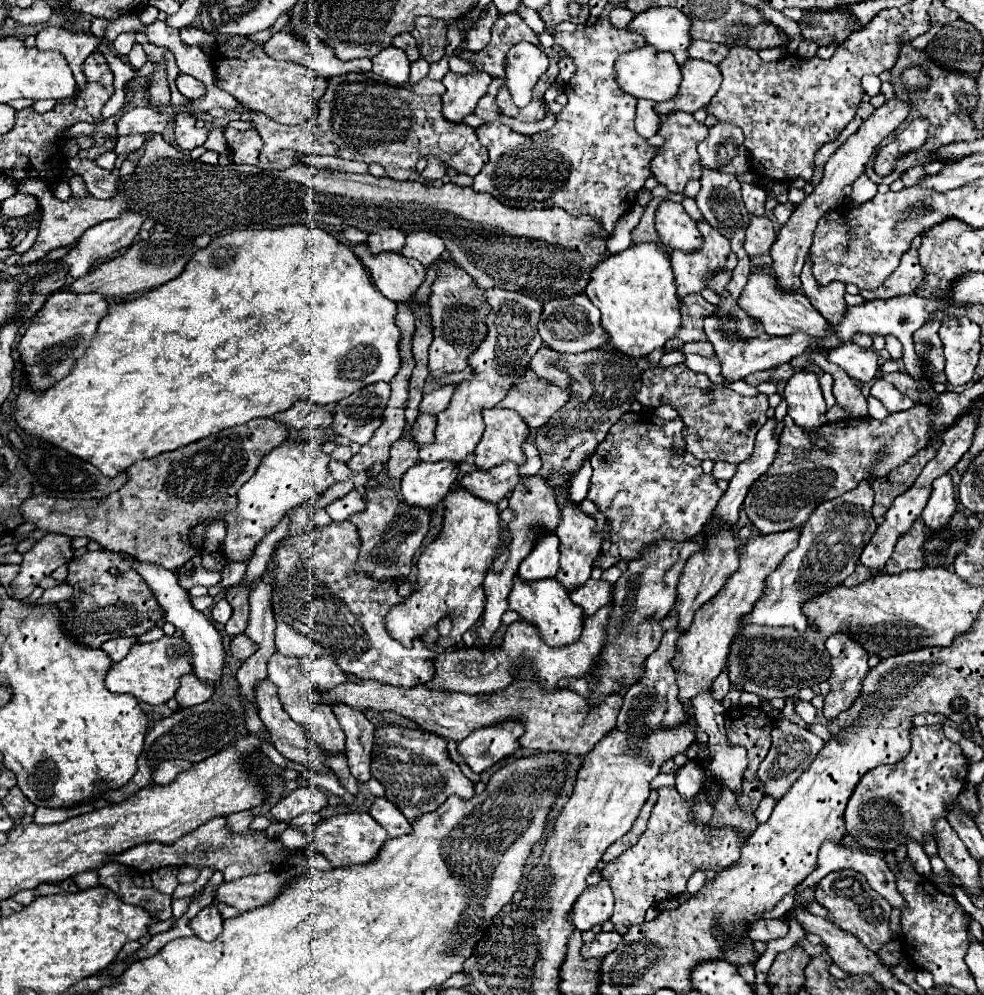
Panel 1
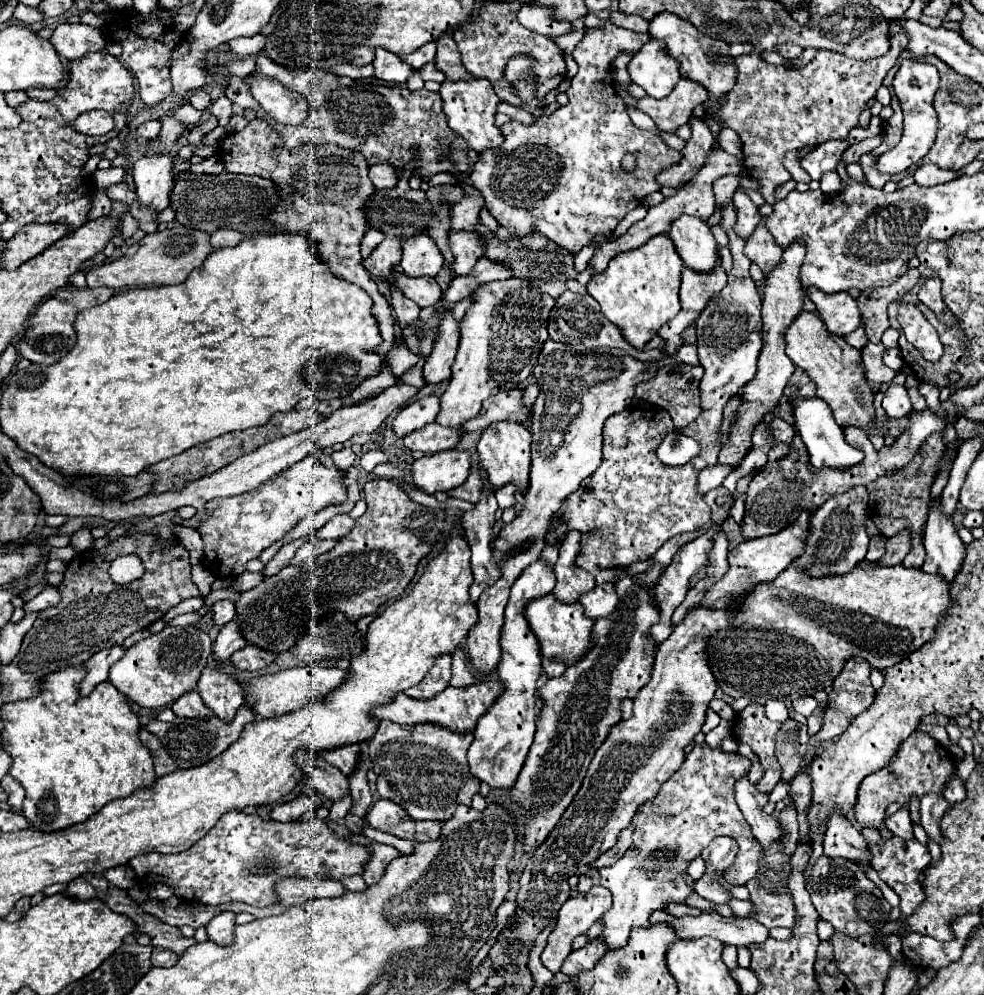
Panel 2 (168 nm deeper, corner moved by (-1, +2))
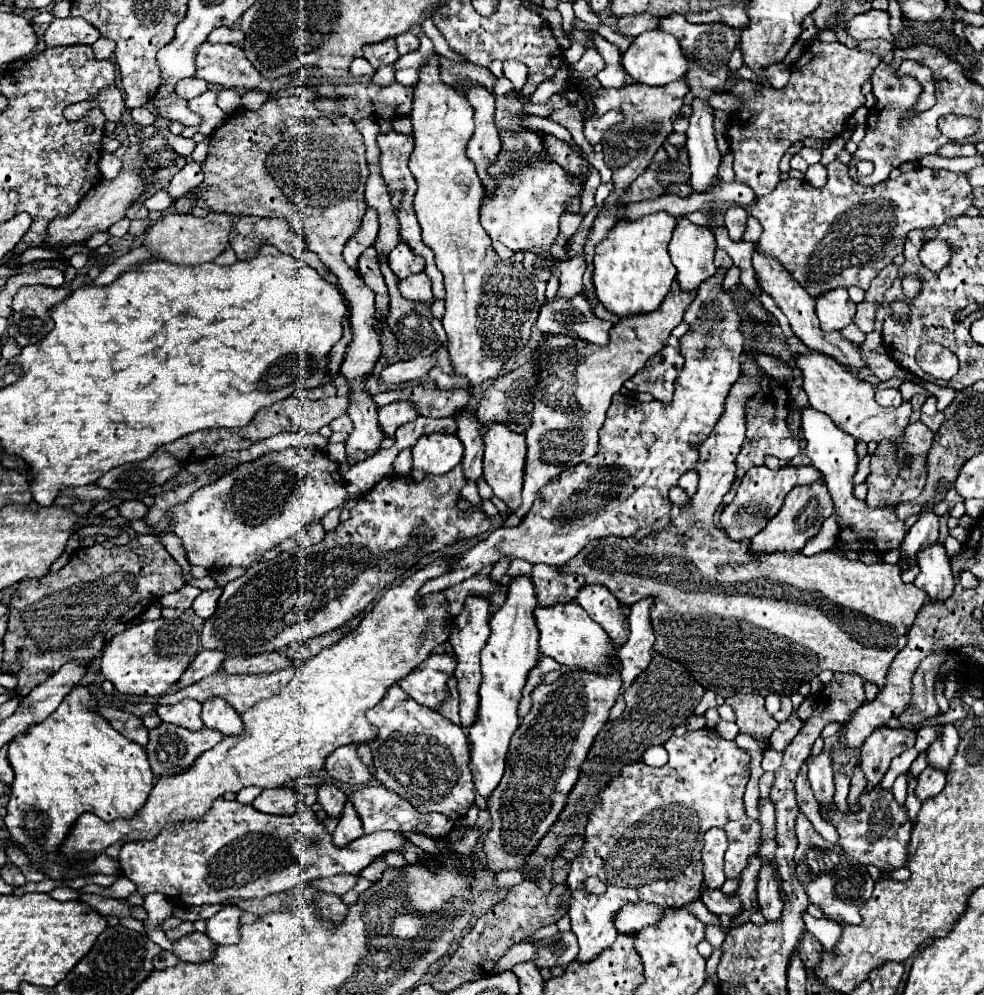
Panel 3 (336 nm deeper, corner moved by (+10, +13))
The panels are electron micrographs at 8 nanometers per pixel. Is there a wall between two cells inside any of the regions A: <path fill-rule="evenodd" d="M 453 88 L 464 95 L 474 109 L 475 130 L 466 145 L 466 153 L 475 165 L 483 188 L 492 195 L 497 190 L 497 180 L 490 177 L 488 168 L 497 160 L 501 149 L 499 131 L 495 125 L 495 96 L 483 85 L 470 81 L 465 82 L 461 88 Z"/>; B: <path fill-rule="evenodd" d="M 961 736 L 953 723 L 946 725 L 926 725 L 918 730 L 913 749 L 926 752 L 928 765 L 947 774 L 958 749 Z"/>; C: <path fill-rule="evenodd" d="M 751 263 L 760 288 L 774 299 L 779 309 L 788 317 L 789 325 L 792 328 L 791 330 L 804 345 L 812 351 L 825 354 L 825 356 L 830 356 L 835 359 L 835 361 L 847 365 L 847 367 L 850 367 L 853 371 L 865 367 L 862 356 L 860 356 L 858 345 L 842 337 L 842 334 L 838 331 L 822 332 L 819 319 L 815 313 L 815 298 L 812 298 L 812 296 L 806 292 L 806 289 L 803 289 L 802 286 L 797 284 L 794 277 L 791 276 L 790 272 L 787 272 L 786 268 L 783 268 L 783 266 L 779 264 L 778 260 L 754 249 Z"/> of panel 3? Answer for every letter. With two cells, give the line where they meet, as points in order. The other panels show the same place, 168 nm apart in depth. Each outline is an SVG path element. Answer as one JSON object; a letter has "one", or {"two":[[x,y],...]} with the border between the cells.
{"A":"one","B":{"two":[[942,725],[941,733],[925,751]]},"C":"one"}

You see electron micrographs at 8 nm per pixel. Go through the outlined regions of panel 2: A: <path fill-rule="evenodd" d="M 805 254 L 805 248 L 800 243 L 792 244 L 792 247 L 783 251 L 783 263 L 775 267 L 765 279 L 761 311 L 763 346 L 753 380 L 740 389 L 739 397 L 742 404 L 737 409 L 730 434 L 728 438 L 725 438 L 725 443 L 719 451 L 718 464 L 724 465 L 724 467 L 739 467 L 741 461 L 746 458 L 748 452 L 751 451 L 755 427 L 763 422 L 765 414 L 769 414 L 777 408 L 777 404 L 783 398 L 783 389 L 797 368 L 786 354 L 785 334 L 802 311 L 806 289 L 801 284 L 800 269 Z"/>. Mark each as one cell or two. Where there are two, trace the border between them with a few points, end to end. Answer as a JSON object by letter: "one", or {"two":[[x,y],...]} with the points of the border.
{"A":"one"}

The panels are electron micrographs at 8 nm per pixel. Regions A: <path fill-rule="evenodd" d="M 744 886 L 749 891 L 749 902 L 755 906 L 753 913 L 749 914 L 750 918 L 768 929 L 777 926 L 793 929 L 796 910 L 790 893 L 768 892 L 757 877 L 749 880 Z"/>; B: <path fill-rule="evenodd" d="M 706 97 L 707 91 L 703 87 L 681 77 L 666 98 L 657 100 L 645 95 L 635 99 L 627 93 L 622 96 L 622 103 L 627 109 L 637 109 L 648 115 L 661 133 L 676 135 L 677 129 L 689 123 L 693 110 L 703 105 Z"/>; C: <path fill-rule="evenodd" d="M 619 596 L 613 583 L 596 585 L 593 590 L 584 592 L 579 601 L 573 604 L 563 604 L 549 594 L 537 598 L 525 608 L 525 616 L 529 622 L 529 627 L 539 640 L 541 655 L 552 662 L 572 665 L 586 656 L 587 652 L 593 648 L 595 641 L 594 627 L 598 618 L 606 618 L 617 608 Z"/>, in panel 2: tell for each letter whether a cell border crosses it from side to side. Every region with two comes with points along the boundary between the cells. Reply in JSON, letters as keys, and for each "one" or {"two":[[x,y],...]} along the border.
{"A":"one","B":"one","C":{"two":[[579,601],[584,613],[596,620]]}}

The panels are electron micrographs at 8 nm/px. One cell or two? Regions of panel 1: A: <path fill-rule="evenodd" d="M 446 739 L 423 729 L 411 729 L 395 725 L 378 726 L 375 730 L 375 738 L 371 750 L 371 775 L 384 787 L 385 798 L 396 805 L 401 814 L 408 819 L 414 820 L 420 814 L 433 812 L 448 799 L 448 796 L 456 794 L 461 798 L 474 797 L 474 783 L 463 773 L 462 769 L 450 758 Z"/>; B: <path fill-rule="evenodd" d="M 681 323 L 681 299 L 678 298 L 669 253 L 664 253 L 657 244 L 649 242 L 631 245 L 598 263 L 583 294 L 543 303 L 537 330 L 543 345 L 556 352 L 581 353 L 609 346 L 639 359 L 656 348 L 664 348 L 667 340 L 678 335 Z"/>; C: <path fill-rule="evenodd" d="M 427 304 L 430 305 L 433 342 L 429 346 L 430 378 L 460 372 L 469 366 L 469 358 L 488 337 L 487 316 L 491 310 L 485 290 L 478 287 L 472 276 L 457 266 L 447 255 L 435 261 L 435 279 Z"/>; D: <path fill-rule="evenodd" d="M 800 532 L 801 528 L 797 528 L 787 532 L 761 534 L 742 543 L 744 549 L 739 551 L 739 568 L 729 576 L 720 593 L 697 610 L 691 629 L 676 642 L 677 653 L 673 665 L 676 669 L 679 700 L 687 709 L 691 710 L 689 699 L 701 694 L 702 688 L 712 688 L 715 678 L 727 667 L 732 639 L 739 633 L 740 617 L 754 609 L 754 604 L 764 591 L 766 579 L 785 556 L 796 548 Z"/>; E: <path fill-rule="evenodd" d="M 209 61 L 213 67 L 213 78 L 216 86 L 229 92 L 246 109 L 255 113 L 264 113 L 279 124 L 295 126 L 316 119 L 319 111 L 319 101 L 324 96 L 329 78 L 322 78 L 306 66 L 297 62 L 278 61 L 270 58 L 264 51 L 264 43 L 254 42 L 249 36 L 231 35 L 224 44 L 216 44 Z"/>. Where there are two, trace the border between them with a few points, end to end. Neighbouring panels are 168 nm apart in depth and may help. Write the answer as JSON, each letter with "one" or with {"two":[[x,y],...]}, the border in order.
{"A":"one","B":{"two":[[583,294],[600,313],[599,324],[607,337],[607,345]]},"C":"one","D":"one","E":"one"}

